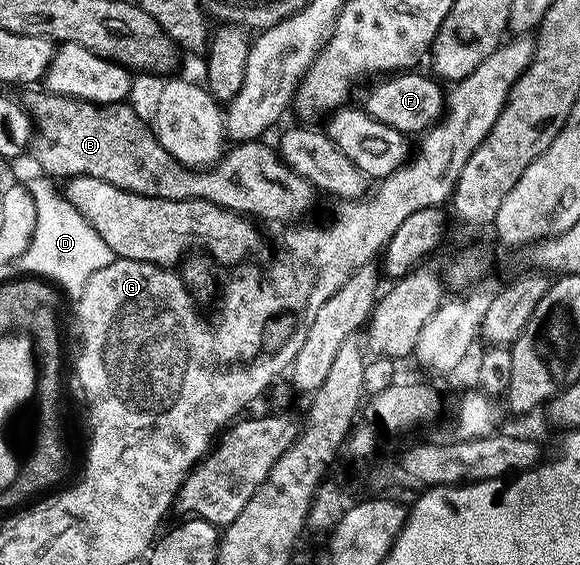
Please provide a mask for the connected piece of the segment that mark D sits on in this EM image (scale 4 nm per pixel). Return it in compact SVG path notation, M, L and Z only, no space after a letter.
M49 178L28 181L29 193L35 202L35 230L27 250L21 256L19 267L22 273L32 274L37 278L44 278L52 282L62 293L70 292L73 298L81 295L83 286L95 274L95 270L103 270L115 259L111 246L95 234L95 230L75 206L66 200L60 191L53 189L54 181Z

